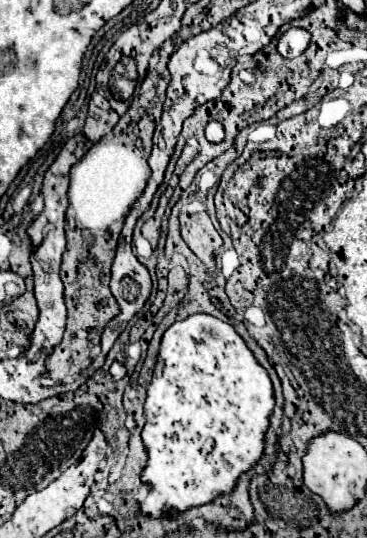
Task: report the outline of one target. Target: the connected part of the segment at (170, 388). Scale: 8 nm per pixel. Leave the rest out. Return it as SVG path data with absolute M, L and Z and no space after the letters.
M191 315L183 321L177 321L173 323L165 335L163 335L163 341L161 341L161 351L159 351L159 357L157 357L157 365L155 365L155 371L153 371L153 379L151 383L147 385L147 401L145 401L145 427L143 427L143 445L147 449L147 463L141 471L141 481L149 485L149 497L139 505L139 515L149 515L149 517L155 517L155 519L161 519L165 517L163 509L175 509L175 511L189 511L193 507L199 507L199 505L205 505L205 503L211 503L215 501L217 497L221 495L227 495L235 489L239 477L253 469L259 459L263 457L263 445L265 445L265 433L269 429L269 417L275 409L275 397L273 397L273 383L269 379L269 373L265 367L261 367L253 355L253 351L247 347L247 343L243 341L243 337L235 331L233 325L221 321L221 319L215 319L211 315Z

